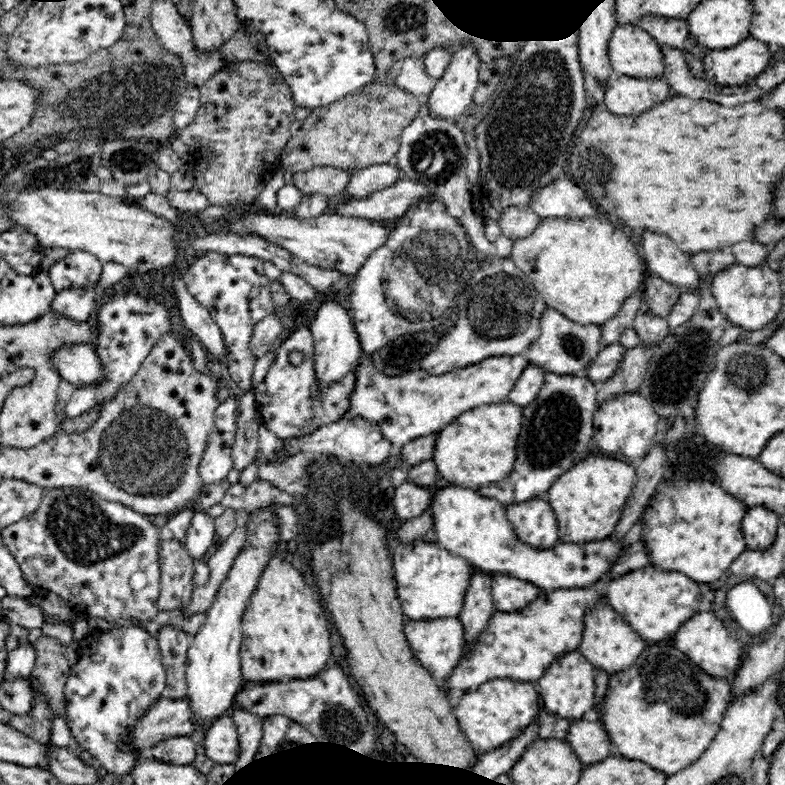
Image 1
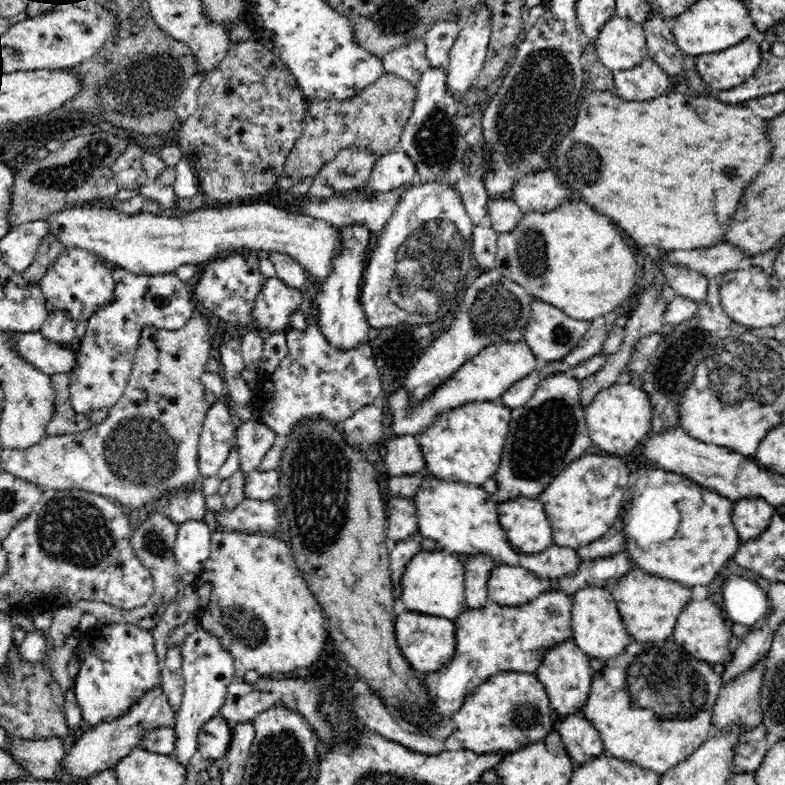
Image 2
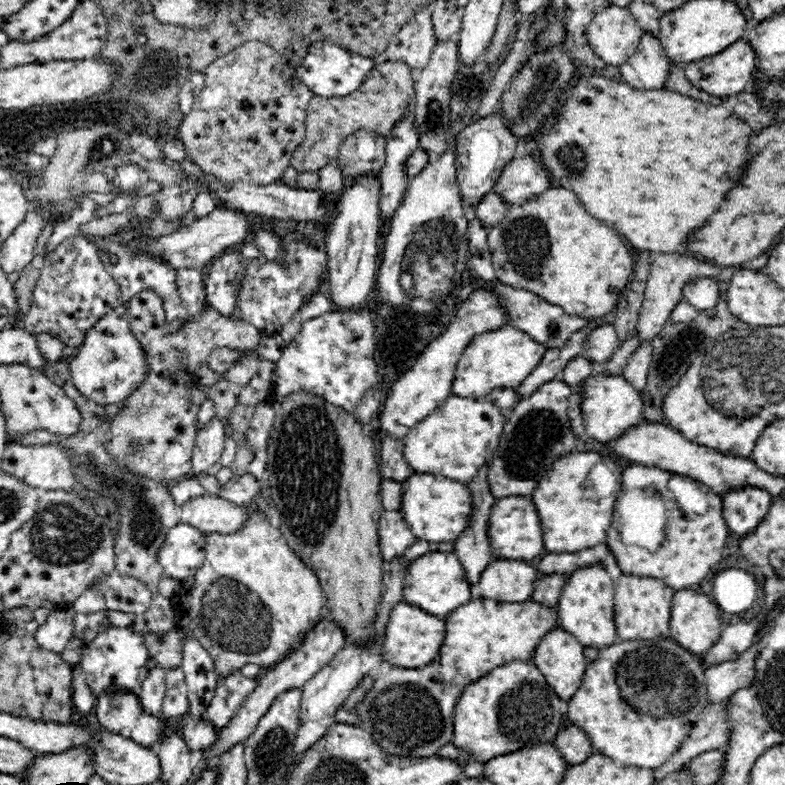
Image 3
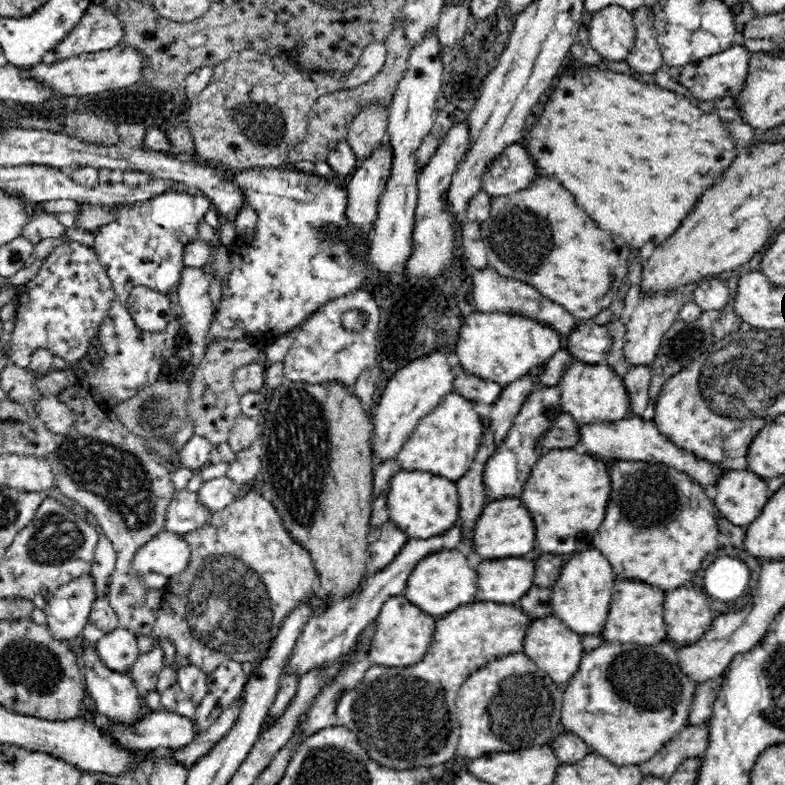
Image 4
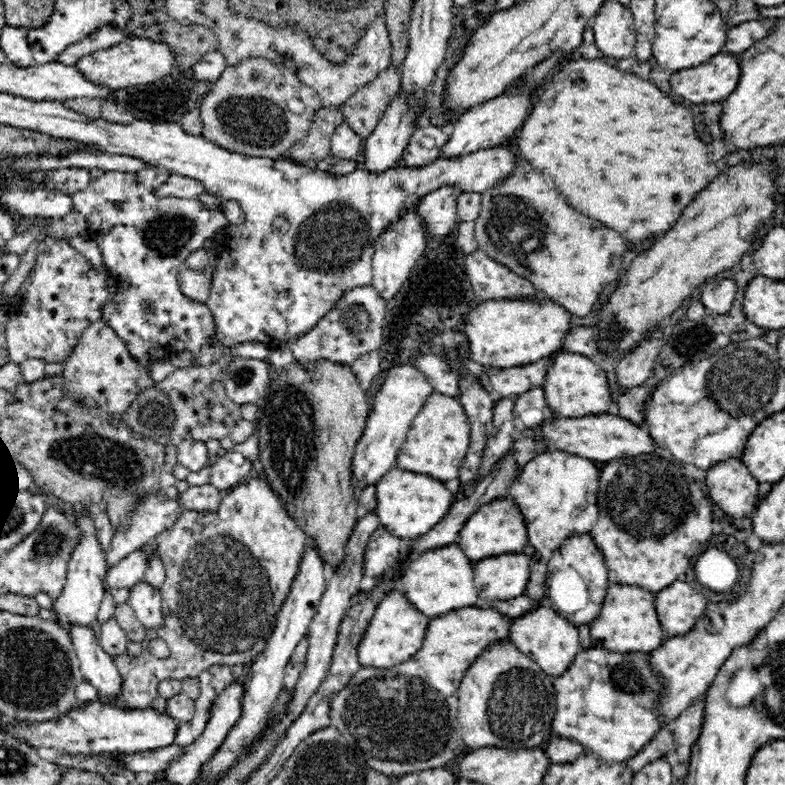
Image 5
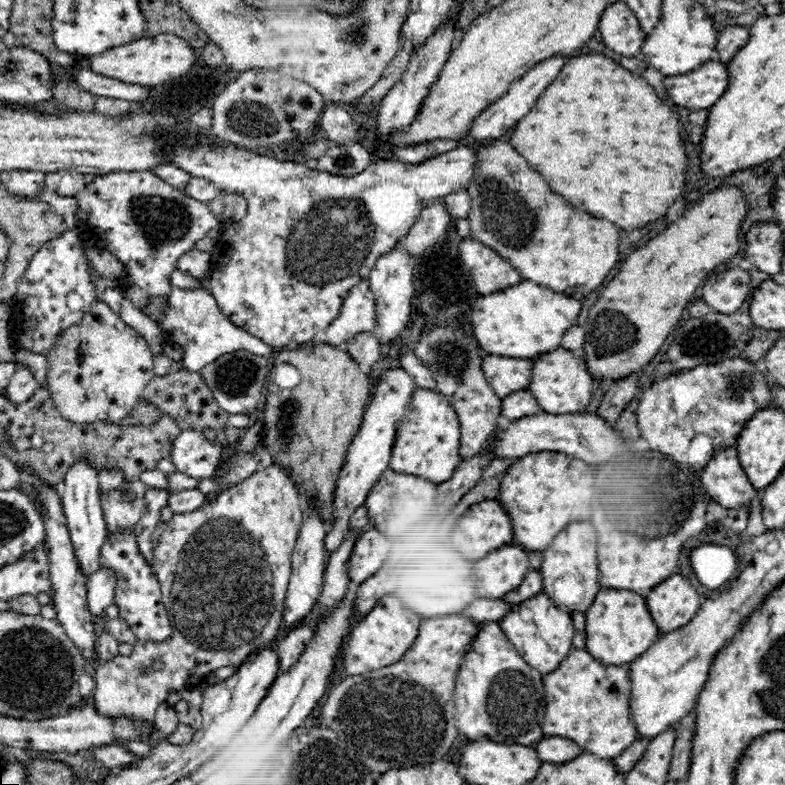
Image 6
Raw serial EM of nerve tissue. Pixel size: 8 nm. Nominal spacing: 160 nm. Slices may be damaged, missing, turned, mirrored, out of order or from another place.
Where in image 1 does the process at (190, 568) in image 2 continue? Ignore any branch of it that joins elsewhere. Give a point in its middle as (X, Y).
(201, 533)

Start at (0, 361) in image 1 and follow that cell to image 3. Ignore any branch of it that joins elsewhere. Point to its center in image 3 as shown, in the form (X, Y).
(30, 400)

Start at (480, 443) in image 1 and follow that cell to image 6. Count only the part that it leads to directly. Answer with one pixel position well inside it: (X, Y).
(428, 443)

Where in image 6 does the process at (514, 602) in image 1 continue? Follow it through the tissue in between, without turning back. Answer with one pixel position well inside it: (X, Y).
(499, 574)

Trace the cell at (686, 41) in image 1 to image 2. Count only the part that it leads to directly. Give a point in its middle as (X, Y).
(631, 3)

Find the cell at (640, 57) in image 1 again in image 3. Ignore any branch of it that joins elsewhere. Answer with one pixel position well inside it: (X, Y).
(614, 32)

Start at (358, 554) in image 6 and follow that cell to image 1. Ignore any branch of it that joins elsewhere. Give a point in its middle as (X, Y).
(411, 501)

